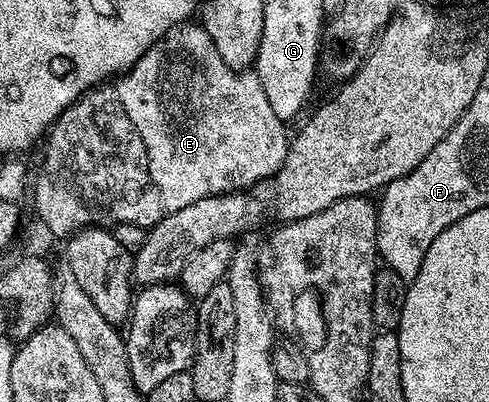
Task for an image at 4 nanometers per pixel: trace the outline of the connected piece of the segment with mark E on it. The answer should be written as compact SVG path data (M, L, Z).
M199 24L191 25L174 26L167 37L159 39L155 45L147 49L141 56L141 60L137 60L137 64L133 64L130 70L122 75L117 82L119 99L121 104L125 104L125 112L129 112L129 120L133 120L133 124L145 144L149 176L161 196L164 211L167 212L186 208L188 204L193 204L197 200L205 200L211 194L243 192L258 182L265 182L274 178L285 160L289 145L288 127L279 119L277 112L273 112L273 108L269 105L269 99L265 97L265 88L261 88L259 77L253 72L240 72L229 68L229 64L225 64L225 60L221 60L221 52L217 52L217 48L213 48L213 40L207 35L206 29Z

